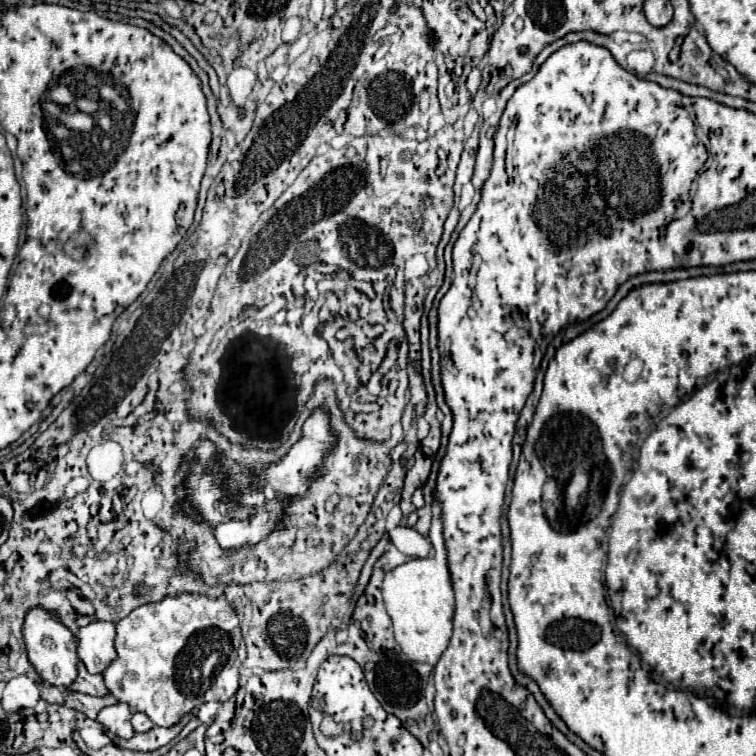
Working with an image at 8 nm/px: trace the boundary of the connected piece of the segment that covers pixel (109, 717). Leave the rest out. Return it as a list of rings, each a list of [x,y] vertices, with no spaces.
[[[115,703],[99,711],[97,721],[103,723],[111,733],[119,735],[121,739],[131,739],[133,737],[133,727],[131,727],[131,711],[127,703]]]

